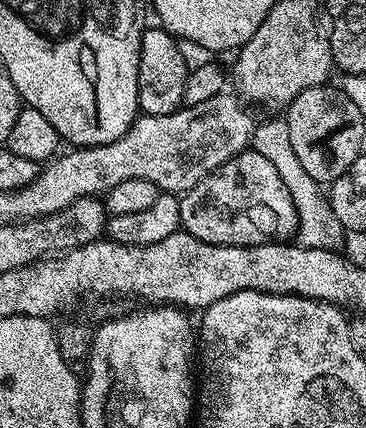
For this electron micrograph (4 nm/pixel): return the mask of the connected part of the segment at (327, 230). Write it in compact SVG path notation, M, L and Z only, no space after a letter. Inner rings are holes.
M278 117L264 124L257 124L251 139L251 148L267 158L276 171L280 174L280 179L288 189L289 196L292 197L293 204L297 207L298 225L294 234L296 245L304 248L328 249L329 251L341 250L346 232L335 213L332 212L331 205L321 184L305 172L304 167L297 160L296 153L293 152L292 141L289 140L289 130L285 118Z

